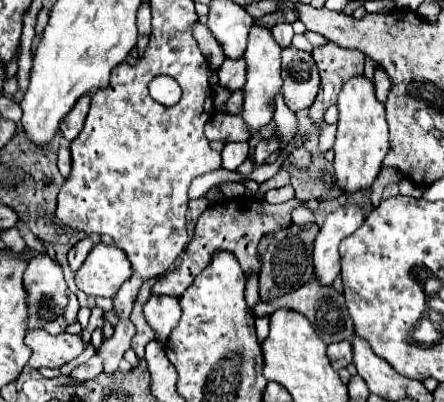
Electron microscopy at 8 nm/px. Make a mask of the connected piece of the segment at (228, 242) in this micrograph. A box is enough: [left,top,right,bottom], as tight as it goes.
[152,197,300,297]

